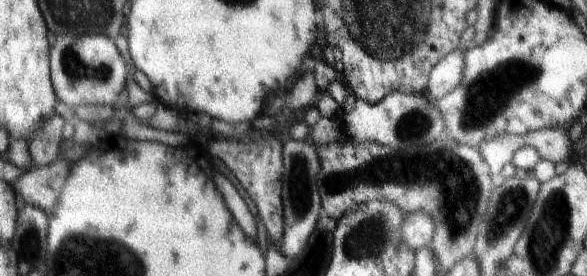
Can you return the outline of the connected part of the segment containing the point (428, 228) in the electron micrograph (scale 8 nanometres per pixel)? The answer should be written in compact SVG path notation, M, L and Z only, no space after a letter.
M421 211L408 213L402 224L402 237L411 250L429 246L435 236L435 220L433 216Z

